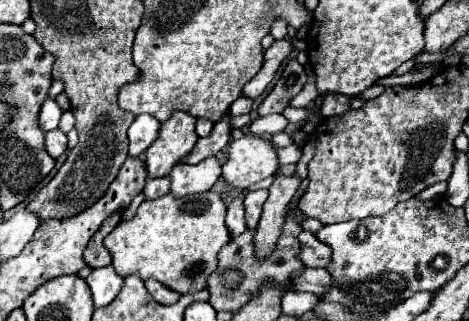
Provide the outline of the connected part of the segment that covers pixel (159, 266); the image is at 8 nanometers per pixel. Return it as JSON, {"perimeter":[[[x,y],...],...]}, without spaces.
{"perimeter":[[[214,191],[184,197],[168,193],[142,201],[136,215],[118,223],[104,239],[104,245],[112,255],[112,267],[118,275],[138,273],[142,281],[156,279],[180,295],[194,293],[206,287],[208,275],[218,267],[218,251],[230,243],[224,217],[226,205]]]}

